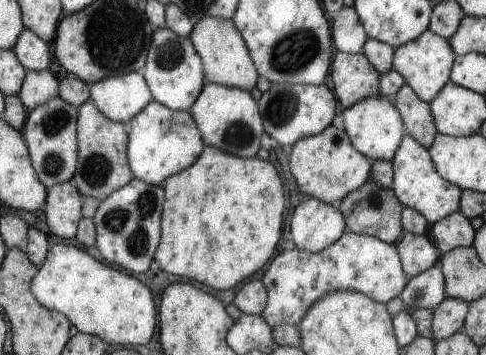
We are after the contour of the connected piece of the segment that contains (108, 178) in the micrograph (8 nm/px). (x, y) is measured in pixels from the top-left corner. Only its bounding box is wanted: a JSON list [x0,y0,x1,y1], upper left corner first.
[69,100,134,202]

